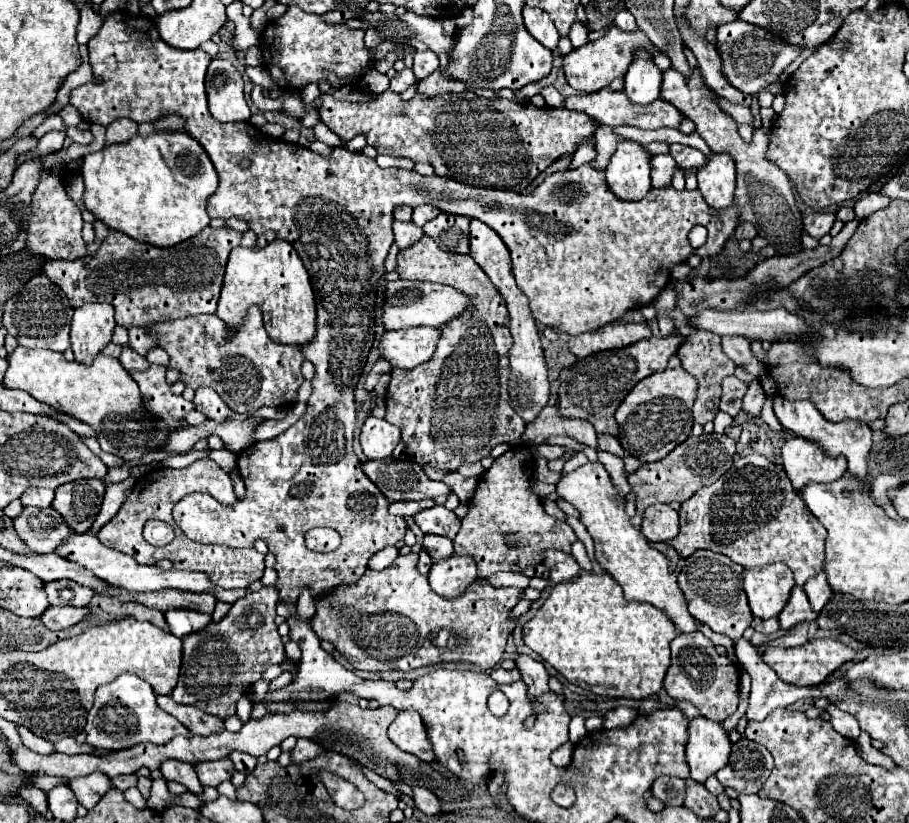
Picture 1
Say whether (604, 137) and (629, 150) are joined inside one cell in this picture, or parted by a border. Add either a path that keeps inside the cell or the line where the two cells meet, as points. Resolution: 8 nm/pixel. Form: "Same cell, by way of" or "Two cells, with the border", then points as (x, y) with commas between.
Two cells, with the border (605, 170), (621, 138)

